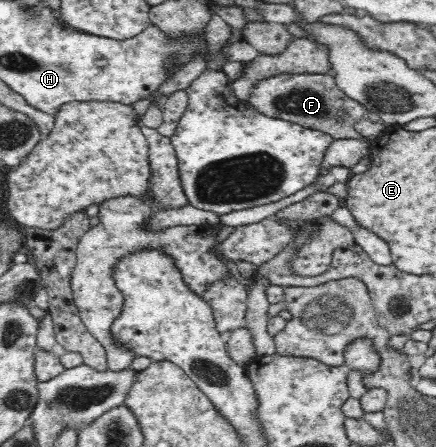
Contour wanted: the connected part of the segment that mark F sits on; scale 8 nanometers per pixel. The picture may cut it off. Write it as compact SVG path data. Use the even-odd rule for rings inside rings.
M274 73L267 77L259 78L253 82L247 104L256 109L260 114L268 118L278 118L280 120L293 122L300 126L312 130L319 130L329 134L334 139L353 138L365 140L354 130L354 121L366 116L368 110L360 102L346 96L342 89L338 88L338 83L334 79L334 74L304 74L304 73Z

